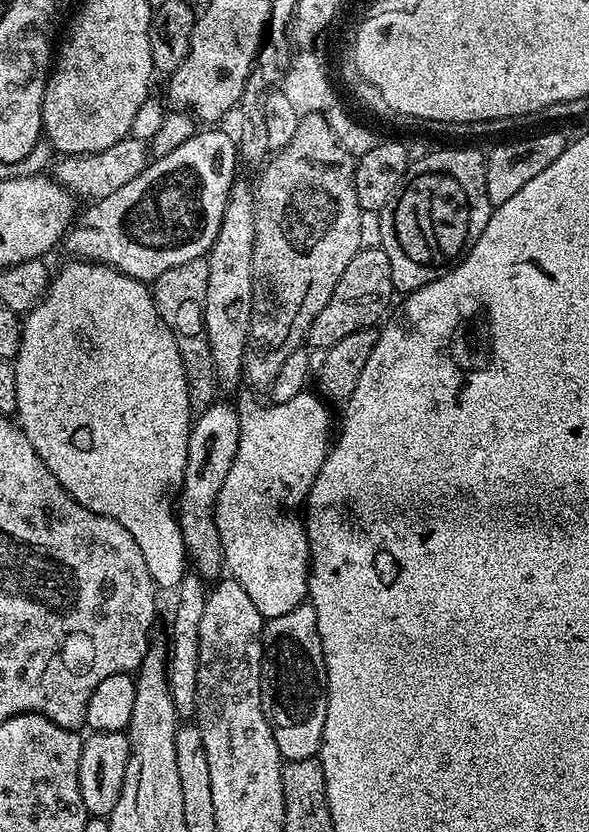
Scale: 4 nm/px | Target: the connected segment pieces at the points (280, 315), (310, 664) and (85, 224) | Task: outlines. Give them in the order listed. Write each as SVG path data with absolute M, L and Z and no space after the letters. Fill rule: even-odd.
M304 118L299 121L293 138L263 165L259 173L260 181L255 181L254 184L254 298L252 329L248 331L248 349L244 355L243 379L264 390L271 389L286 358L290 358L290 354L294 354L294 350L298 350L307 341L314 318L322 314L334 294L334 286L338 286L338 278L346 274L346 266L350 266L362 247L362 209L356 193L356 160L329 130L324 119L308 119L312 120Z
M305 602L290 610L290 614L282 614L278 618L267 621L264 625L264 661L262 662L262 706L266 714L266 722L272 727L274 742L278 742L278 750L285 761L310 760L319 757L322 746L322 730L326 726L326 706L328 705L328 679L326 678L326 662L322 654L322 638L318 638L318 614L314 614L311 602Z
M212 126L209 132L204 130L197 131L196 135L191 136L186 142L182 142L182 146L178 146L178 150L170 150L170 154L165 156L157 156L149 163L148 167L142 170L142 174L138 174L138 178L130 178L130 182L126 182L126 186L121 186L119 190L114 190L114 194L106 194L106 198L101 200L93 200L87 205L88 209L79 213L78 219L69 228L68 233L64 235L62 248L69 252L69 257L76 260L87 260L97 264L107 264L110 268L116 268L120 272L125 272L127 276L133 276L135 280L151 282L158 278L158 274L166 274L166 270L170 270L170 266L178 266L182 262L190 262L207 257L208 251L211 250L212 244L218 238L218 230L222 226L222 214L226 210L226 202L228 195L232 189L232 183L238 178L238 144L235 139L232 140L224 132L219 132L219 127Z

